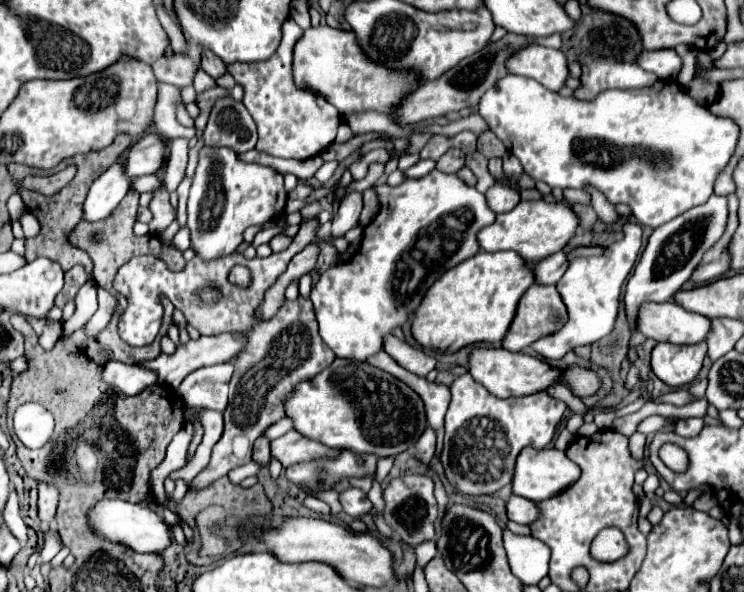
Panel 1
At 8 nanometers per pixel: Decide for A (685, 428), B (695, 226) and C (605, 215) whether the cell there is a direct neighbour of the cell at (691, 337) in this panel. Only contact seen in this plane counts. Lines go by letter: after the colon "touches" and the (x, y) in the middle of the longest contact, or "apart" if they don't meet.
A: apart
B: touches (642, 307)
C: apart

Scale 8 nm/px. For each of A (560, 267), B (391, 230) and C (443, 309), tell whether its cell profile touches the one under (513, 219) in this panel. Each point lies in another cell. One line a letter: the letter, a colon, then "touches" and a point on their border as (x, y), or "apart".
A: touches (547, 256)
B: touches (481, 229)
C: touches (509, 250)

